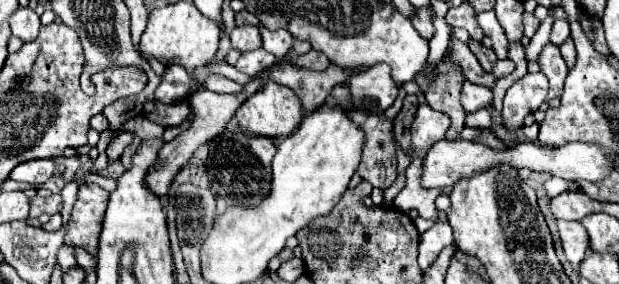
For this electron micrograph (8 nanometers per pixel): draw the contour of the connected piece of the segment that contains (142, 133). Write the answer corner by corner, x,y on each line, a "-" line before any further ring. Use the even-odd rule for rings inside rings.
141,115
141,117
135,117
135,121
131,119
131,121
125,125
123,131
133,131
141,141
147,141
147,139
159,139
159,137
163,135
165,127
161,127
161,125
153,123
153,121
149,121
145,115

